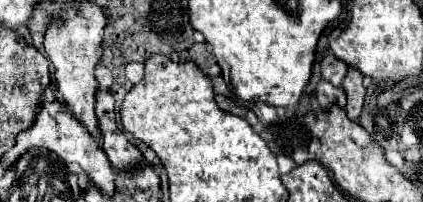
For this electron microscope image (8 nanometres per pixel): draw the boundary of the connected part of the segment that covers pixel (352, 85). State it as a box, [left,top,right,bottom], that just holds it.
[343,67,365,119]

